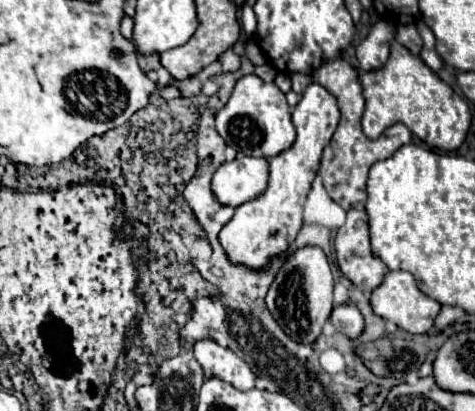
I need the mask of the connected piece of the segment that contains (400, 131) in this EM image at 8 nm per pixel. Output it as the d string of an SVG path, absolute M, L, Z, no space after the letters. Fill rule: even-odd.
M337 58L331 62L325 62L321 68L317 68L313 72L313 82L325 86L337 100L341 118L337 124L335 134L331 136L329 146L325 146L323 150L323 158L321 158L321 176L323 176L323 184L327 194L345 210L353 208L355 204L361 204L367 200L367 174L371 164L375 164L377 160L385 160L389 158L397 148L401 148L403 144L411 142L411 132L405 124L393 124L389 126L377 140L369 140L365 138L363 130L361 130L361 118L365 108L365 100L361 96L361 84L357 82L357 70L351 68L345 60Z

